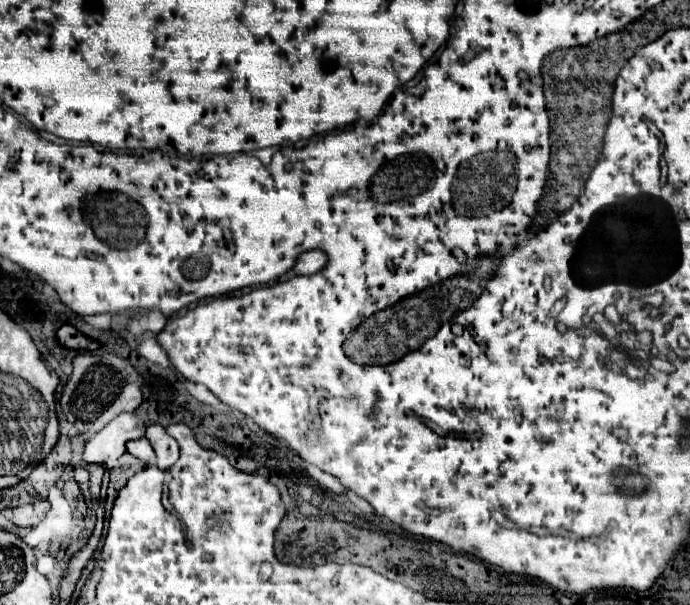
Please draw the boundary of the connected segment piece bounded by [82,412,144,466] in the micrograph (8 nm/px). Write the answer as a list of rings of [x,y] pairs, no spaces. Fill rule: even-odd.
[[[124,412],[86,442],[82,460],[86,464],[112,464],[126,452],[126,442],[140,436],[144,436],[144,424],[136,414]]]

